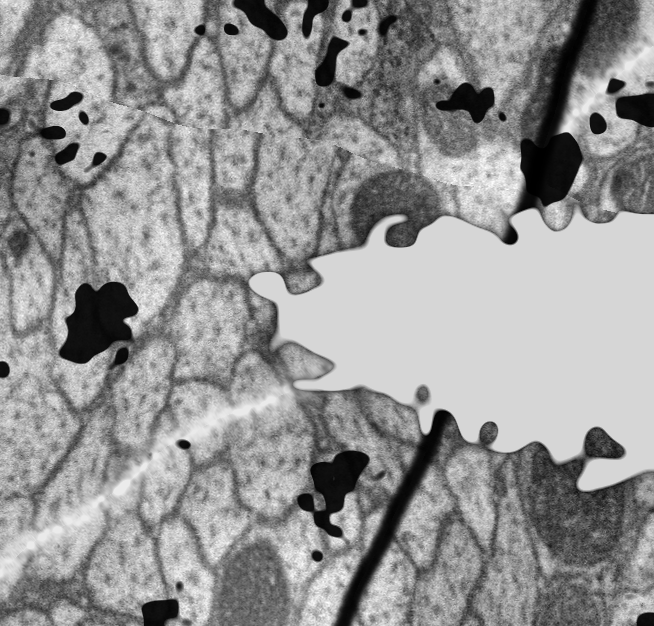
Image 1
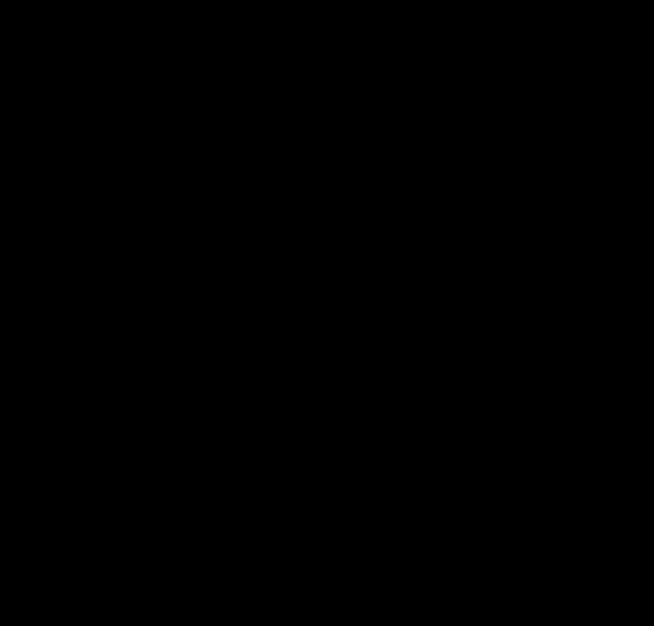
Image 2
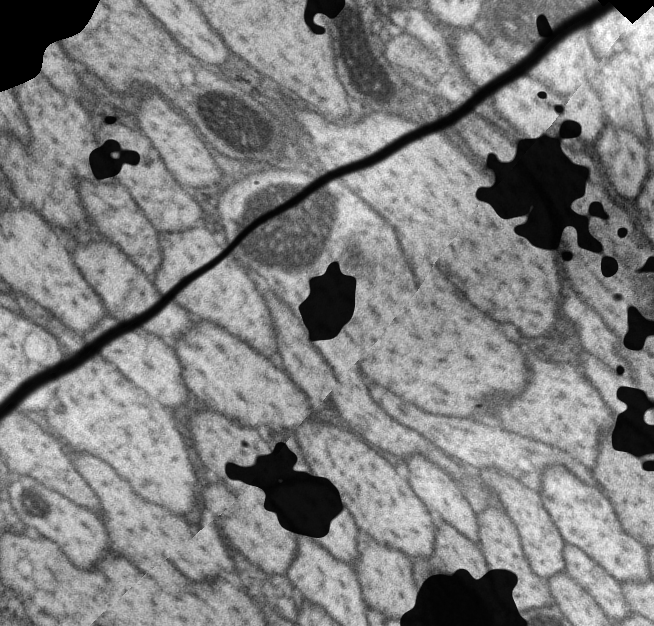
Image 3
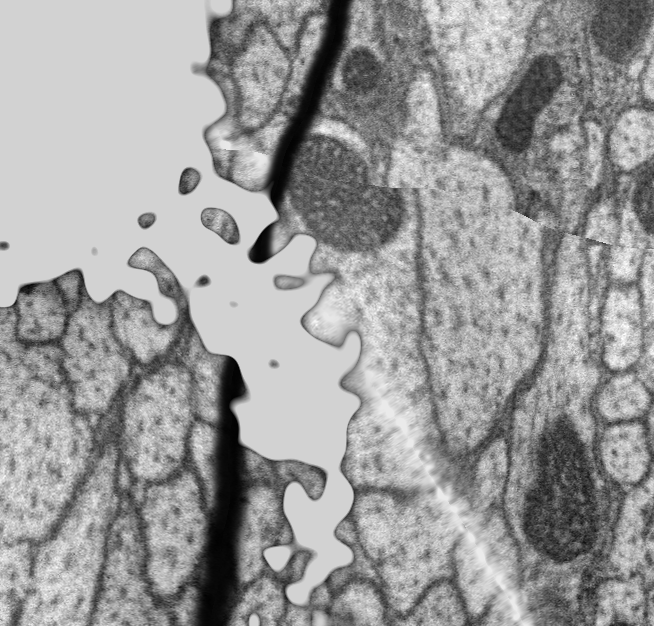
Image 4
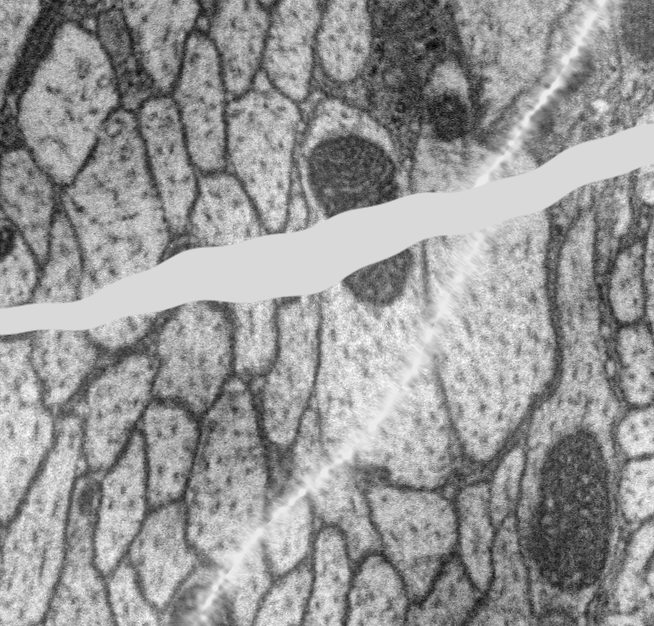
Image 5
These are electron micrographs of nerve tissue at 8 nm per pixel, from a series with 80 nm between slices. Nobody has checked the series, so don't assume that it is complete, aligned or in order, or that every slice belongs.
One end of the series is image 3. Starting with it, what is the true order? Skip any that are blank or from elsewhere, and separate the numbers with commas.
3, 4, 5, 1

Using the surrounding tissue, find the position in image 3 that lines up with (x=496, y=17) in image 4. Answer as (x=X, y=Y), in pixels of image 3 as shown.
(x=270, y=0)

